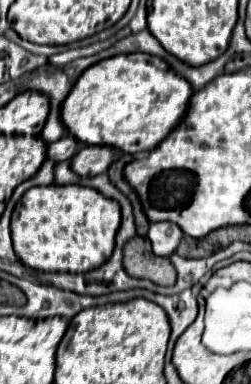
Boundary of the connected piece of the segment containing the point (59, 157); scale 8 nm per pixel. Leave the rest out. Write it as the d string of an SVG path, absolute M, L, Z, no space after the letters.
M63 136L61 140L49 144L49 150L47 150L47 158L53 160L53 162L63 162L63 160L71 160L73 154L79 150L79 142L71 136Z

